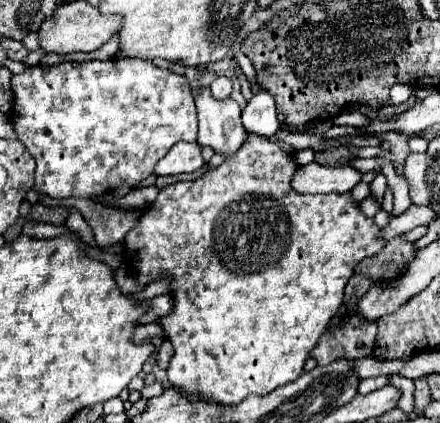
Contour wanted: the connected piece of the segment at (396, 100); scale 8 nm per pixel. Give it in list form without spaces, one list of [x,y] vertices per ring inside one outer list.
[[[395,85],[391,89],[391,97],[389,97],[389,103],[391,105],[401,105],[407,101],[407,97],[411,95],[411,89],[407,85]]]

